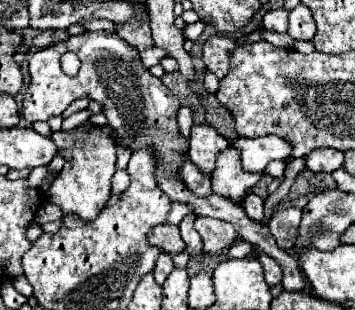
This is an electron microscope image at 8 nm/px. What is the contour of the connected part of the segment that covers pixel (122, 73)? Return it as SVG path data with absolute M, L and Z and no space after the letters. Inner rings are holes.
M90 31L88 37L70 37L66 41L58 41L46 49L36 51L30 57L28 71L30 71L30 85L28 85L28 89L24 93L24 101L22 101L22 105L24 105L22 115L28 123L48 121L54 115L62 115L62 111L80 97L98 101L108 119L108 125L118 131L120 143L128 145L130 149L138 149L138 147L146 147L146 145L156 147L156 155L160 159L160 167L156 169L156 179L158 179L160 189L172 201L188 203L198 215L216 217L216 219L232 223L236 227L236 233L240 235L240 239L256 245L260 251L270 255L280 265L280 269L284 273L282 285L286 291L304 289L304 277L300 273L298 261L276 245L276 241L272 239L272 233L268 231L268 227L264 223L256 223L256 221L248 219L246 211L240 205L230 203L228 199L224 199L220 195L196 197L192 191L188 191L184 187L184 183L180 183L180 177L178 177L180 155L184 155L188 151L188 141L180 135L178 123L176 123L176 111L178 111L180 103L168 91L168 87L164 87L164 83L158 77L152 77L148 73L148 69L144 67L144 63L140 59L140 51L136 51L132 45L124 43L124 39L114 37L112 33ZM66 51L76 53L82 61L80 73L76 77L68 77L60 69L60 57Z

